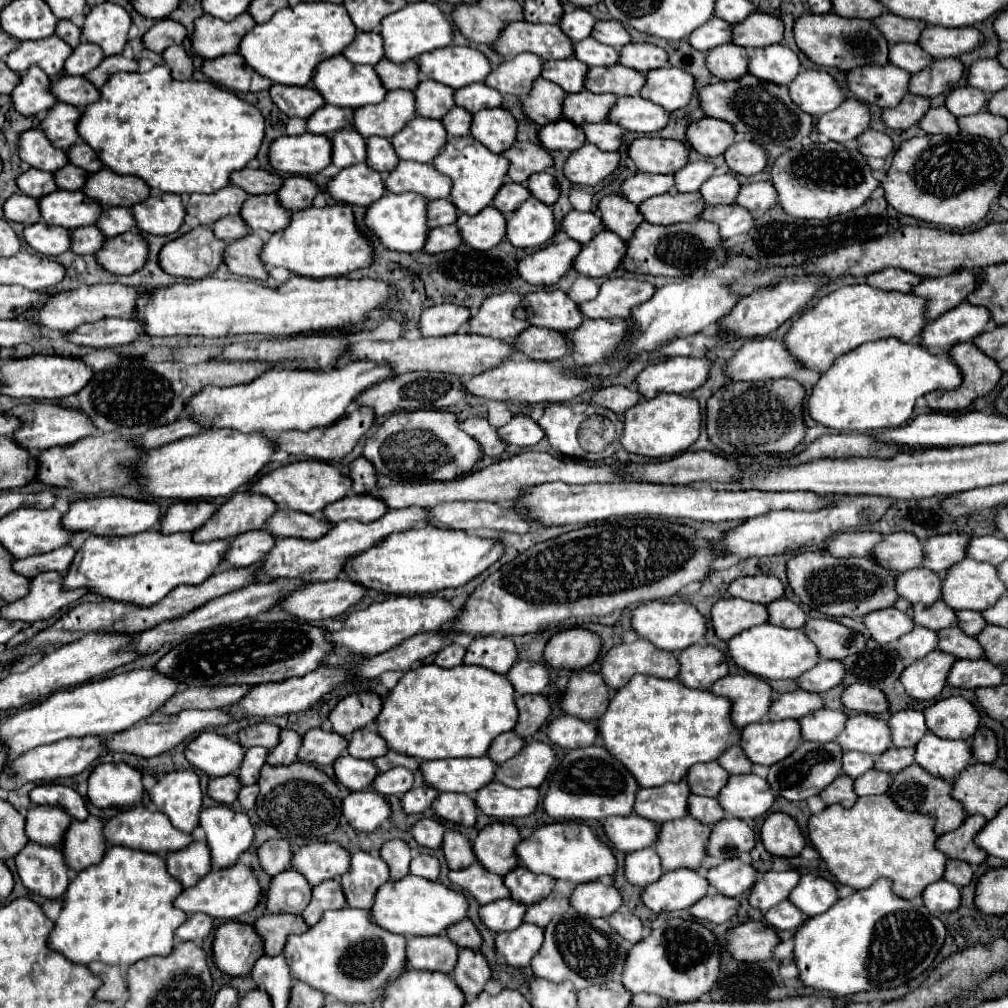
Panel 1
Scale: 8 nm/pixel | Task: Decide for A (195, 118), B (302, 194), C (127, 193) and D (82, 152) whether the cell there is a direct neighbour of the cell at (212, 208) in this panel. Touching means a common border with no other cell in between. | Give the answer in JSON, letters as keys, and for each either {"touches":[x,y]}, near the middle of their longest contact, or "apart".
{"A":{"touches":[205,193]},"B":"apart","C":"apart","D":"apart"}

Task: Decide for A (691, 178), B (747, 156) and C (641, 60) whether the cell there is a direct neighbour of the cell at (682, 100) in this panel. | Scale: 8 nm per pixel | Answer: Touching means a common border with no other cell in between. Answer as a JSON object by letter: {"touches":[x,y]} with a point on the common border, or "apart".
{"A":"apart","B":"apart","C":{"touches":[656,68]}}

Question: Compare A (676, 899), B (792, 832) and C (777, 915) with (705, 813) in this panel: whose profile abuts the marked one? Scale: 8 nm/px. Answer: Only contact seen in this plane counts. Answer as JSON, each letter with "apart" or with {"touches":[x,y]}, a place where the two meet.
{"A":"apart","B":"apart","C":"apart"}

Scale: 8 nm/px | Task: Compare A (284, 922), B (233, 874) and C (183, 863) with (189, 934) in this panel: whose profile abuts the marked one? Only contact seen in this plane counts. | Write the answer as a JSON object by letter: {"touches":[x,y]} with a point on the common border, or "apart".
{"A":"apart","B":{"touches":[201,912]},"C":"apart"}

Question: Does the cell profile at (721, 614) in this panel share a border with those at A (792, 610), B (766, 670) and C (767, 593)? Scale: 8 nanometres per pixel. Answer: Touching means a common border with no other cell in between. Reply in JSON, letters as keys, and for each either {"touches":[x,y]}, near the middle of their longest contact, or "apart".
{"A":{"touches":[767,613]},"B":{"touches":[746,629]},"C":{"touches":[749,600]}}

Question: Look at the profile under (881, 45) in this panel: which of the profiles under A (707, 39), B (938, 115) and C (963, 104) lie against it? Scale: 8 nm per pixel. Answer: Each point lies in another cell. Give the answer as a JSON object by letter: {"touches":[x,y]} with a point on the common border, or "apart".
{"A":"apart","B":"apart","C":"apart"}

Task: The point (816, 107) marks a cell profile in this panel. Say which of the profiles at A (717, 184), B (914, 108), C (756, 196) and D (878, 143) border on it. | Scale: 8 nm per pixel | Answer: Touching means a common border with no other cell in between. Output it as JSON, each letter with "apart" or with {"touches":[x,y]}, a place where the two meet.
{"A":"apart","B":"apart","C":"apart","D":"apart"}

